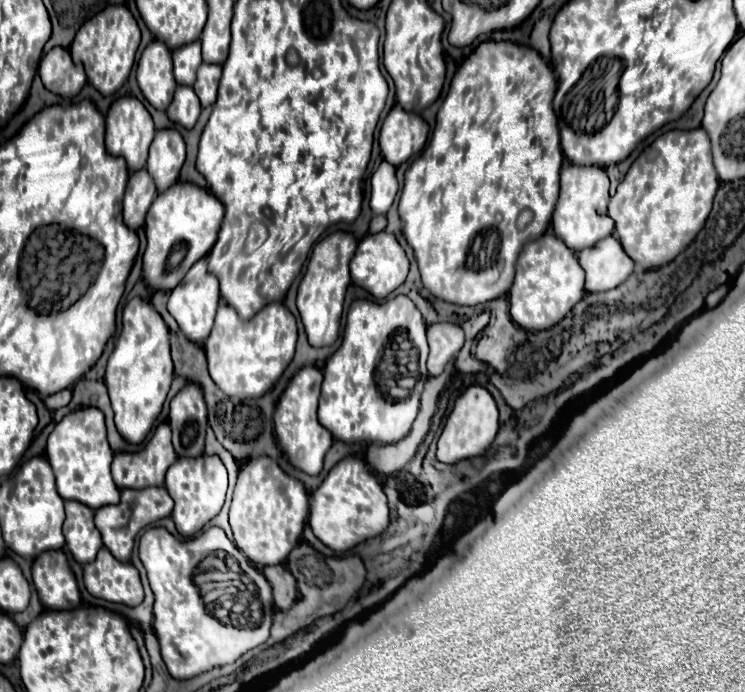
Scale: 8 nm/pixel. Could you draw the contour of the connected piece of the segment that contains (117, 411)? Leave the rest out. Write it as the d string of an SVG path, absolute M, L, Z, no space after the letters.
M132 298L122 312L122 332L116 340L116 348L108 358L106 386L114 408L114 422L118 432L130 444L138 444L150 432L154 420L158 418L170 382L174 378L174 366L170 358L168 326L162 316L152 308L150 302L142 298Z

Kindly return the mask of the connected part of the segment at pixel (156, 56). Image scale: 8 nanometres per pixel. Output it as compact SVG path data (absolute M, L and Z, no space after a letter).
M152 40L144 48L136 70L136 80L144 98L156 110L168 108L176 90L176 80L172 74L172 52L164 42Z

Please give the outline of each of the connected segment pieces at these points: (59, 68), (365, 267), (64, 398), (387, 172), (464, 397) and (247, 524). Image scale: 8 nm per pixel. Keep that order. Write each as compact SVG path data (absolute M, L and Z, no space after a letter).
M52 48L42 56L38 74L44 86L64 98L72 98L86 84L86 74L80 64L74 64L70 52L64 48Z
M378 232L378 234L366 234L358 248L354 258L350 260L350 274L352 274L352 282L362 286L364 290L368 290L374 298L386 298L390 292L394 292L408 274L408 258L402 250L402 246L398 244L396 236L390 232Z
M66 388L66 390L60 390L60 392L56 392L56 394L52 394L52 396L48 396L46 400L44 400L44 404L46 404L46 408L48 410L58 410L58 408L62 408L62 406L66 406L68 402L70 402L70 398L72 398L72 392Z
M382 162L376 172L372 174L372 194L370 194L370 208L374 214L386 214L394 196L398 192L396 168L388 162Z
M482 386L466 388L454 402L454 408L446 420L442 436L438 440L436 458L446 464L454 464L464 458L474 458L484 454L498 434L498 408L492 394Z
M270 456L252 458L238 474L230 504L234 542L258 568L282 564L290 550L300 542L304 524L308 520L308 510L308 492L300 480L288 476Z

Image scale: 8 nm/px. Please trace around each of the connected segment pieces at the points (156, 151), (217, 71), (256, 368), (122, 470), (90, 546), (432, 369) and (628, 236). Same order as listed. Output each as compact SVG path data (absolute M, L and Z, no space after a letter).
M158 130L152 144L150 144L150 156L148 156L148 172L156 180L158 192L164 192L178 180L178 172L186 158L186 146L182 136L172 130Z
M202 64L198 68L198 78L194 82L194 92L200 98L202 106L210 106L216 102L216 90L218 90L218 82L222 76L222 66L220 64Z
M222 302L216 312L214 328L204 342L210 376L214 384L228 396L260 398L276 384L280 374L290 364L296 348L296 338L296 318L282 302L264 306L252 320L240 320L236 310Z
M162 422L142 450L114 454L112 476L118 488L164 486L164 474L174 460L176 452L170 442L170 426Z
M66 500L66 522L64 536L66 546L72 552L74 560L80 564L92 562L102 548L102 538L94 526L94 510L82 502Z
M436 322L428 326L428 372L432 376L442 374L444 366L460 352L464 346L464 330L452 322Z
M704 128L668 130L638 154L638 158L632 162L630 170L626 172L624 180L618 184L616 194L610 200L608 216L616 222L616 238L620 240L628 256L644 270L668 264L668 260L674 260L696 238L696 232L700 232L700 228L704 226L704 220L712 210L718 186L720 178L712 164L710 140Z

